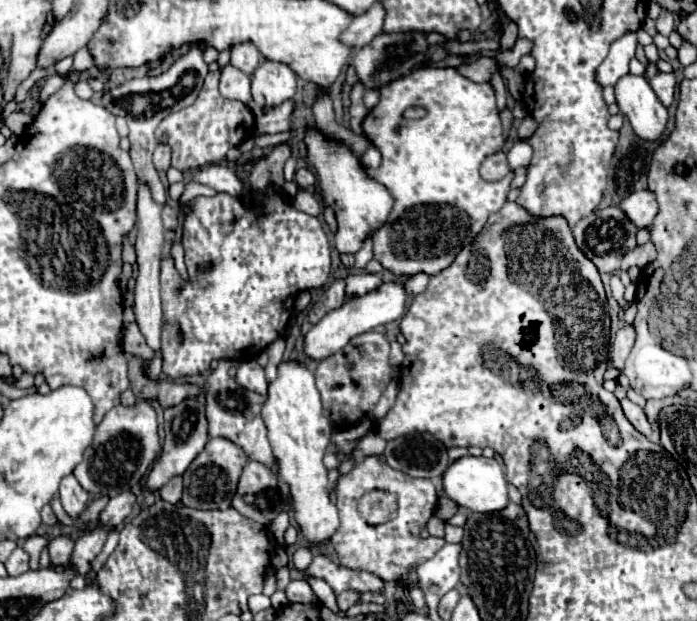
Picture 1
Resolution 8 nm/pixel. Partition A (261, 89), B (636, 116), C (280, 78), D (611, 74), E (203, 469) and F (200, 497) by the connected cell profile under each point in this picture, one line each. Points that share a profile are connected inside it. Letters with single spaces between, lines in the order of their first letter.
A C
B
D
E F

